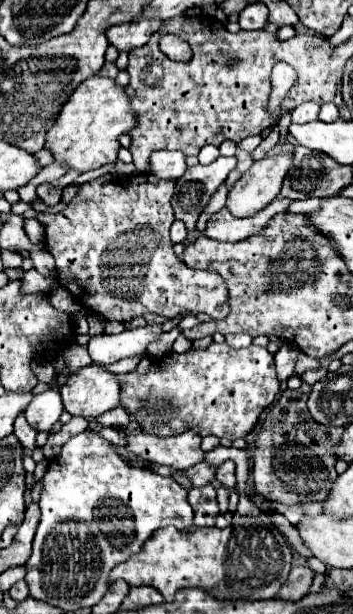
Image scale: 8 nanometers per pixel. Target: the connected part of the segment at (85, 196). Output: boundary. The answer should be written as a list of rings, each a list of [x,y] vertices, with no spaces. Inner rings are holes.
[[[152,173],[114,181],[98,177],[84,183],[64,211],[38,213],[36,219],[46,229],[46,251],[56,261],[60,285],[74,295],[76,281],[86,293],[76,299],[108,321],[130,321],[144,313],[172,319],[182,311],[224,319],[230,313],[224,279],[214,271],[186,267],[172,251],[172,191],[172,179],[162,181]],[[142,227],[148,231],[134,231]]]

